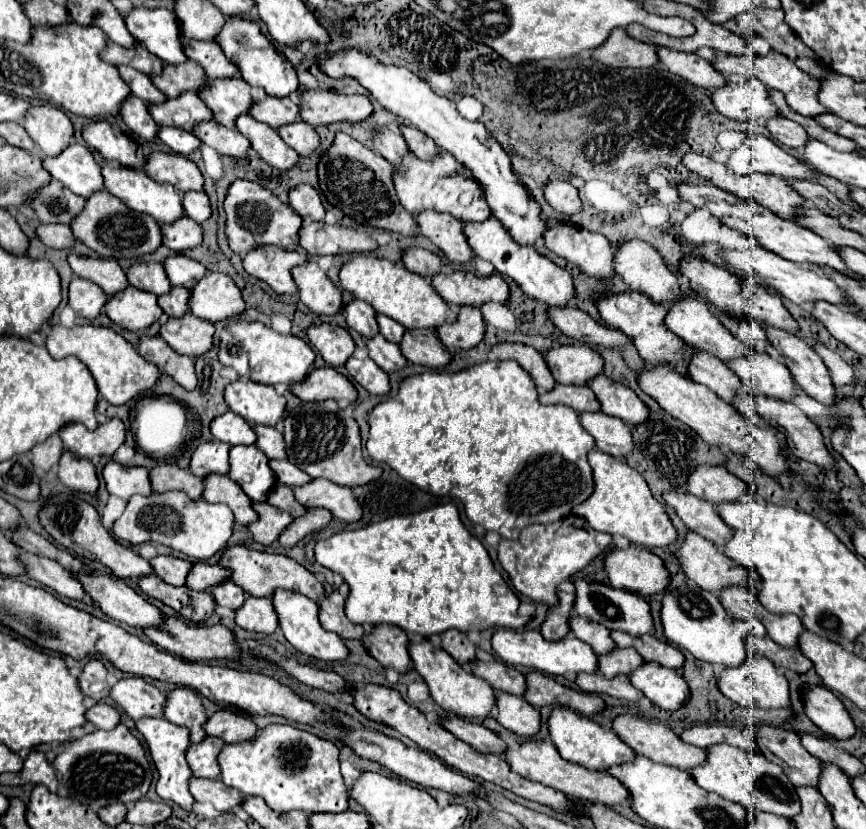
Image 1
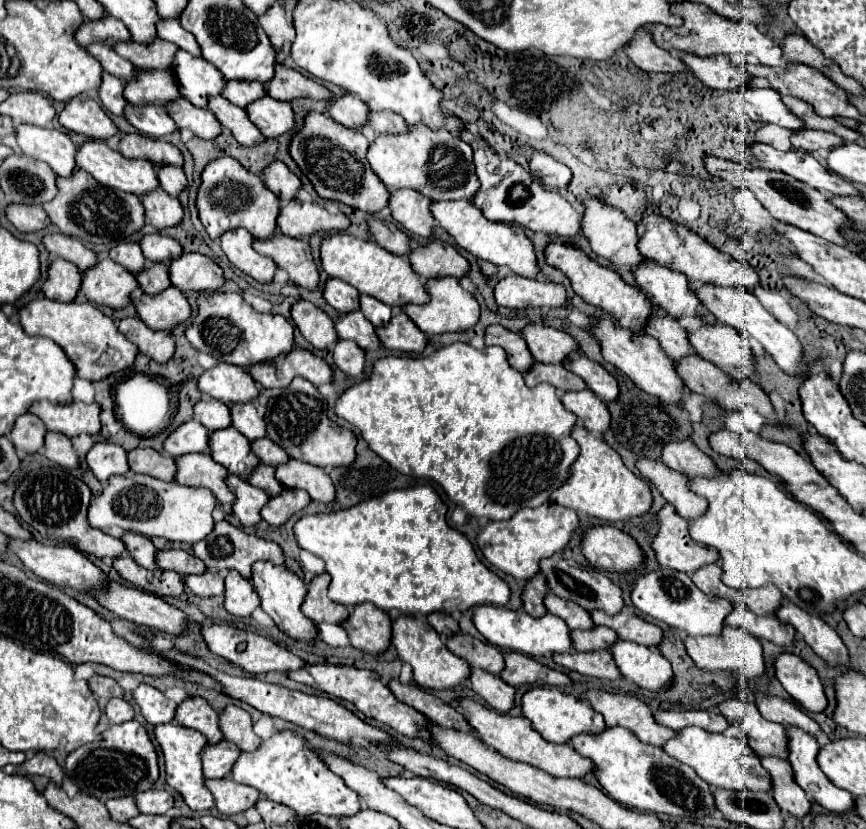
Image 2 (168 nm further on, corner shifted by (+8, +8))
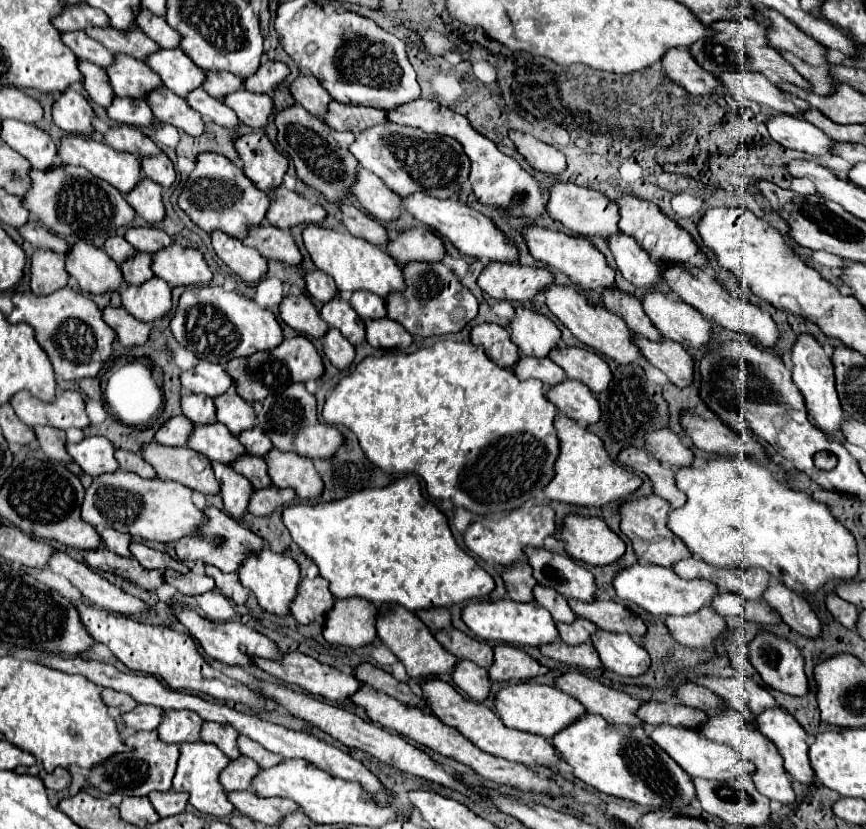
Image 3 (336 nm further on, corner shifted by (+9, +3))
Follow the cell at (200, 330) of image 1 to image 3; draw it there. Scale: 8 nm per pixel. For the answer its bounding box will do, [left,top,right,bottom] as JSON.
[119,277,171,323]

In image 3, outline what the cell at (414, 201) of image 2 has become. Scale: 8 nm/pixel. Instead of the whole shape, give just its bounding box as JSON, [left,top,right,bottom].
[349,165,401,221]

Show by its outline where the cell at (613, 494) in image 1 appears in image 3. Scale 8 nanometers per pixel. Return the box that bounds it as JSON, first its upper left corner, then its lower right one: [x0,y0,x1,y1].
[543,415,641,507]

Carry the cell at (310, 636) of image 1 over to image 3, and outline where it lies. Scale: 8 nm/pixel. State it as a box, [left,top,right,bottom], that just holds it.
[237,547,301,615]

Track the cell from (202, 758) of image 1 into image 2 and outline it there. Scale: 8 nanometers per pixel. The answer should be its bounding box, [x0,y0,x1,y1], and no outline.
[200,740,240,778]

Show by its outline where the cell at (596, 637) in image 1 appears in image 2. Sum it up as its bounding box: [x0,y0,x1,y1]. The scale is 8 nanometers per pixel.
[544,594,594,630]

